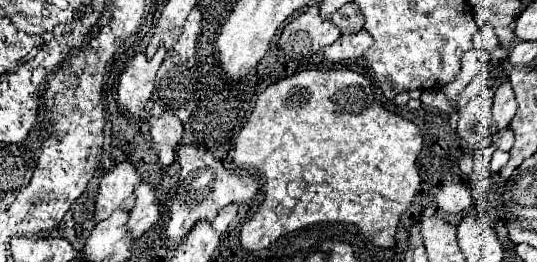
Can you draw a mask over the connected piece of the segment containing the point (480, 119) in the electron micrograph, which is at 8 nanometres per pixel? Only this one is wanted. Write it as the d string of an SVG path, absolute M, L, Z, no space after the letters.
M481 94L469 100L463 110L459 110L457 123L458 135L471 146L471 148L485 148L491 146L493 136L491 134L491 112L489 112L489 98L485 100Z

